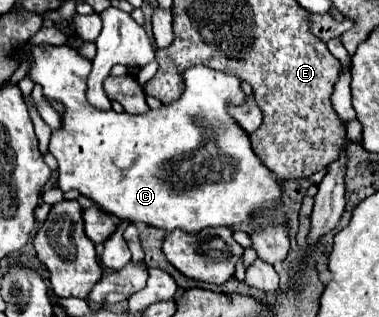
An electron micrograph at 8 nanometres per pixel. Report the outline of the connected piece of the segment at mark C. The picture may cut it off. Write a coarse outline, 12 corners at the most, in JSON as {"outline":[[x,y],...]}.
{"outline":[[32,46],[64,106],[58,188],[166,232],[232,228],[278,180],[228,114],[238,76],[182,72],[144,114],[88,102],[92,62]]}

